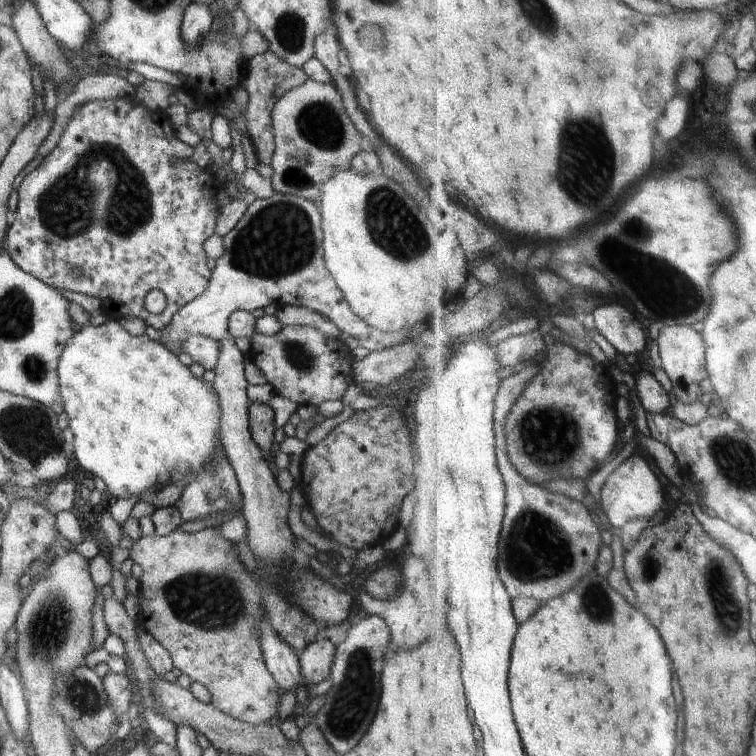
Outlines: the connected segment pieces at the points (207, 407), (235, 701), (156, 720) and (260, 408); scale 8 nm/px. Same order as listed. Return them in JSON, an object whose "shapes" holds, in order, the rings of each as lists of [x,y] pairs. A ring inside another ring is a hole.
{"shapes":[[[[108,320],[100,326],[83,326],[80,332],[70,338],[70,342],[66,344],[66,348],[60,355],[58,360],[58,368],[56,376],[60,384],[60,394],[62,394],[62,404],[64,404],[64,413],[68,416],[68,428],[72,430],[74,435],[74,456],[90,477],[99,477],[106,484],[107,491],[116,498],[130,498],[130,496],[145,495],[146,492],[157,493],[156,488],[162,486],[162,489],[171,484],[180,481],[179,479],[186,476],[196,476],[206,462],[212,460],[214,452],[222,447],[220,442],[220,404],[218,404],[218,394],[214,392],[212,386],[204,384],[204,379],[196,378],[190,368],[178,360],[178,357],[168,350],[158,341],[150,340],[146,335],[132,336],[124,330],[122,326],[115,320]]],[[[212,526],[206,527],[195,533],[187,533],[178,528],[167,535],[157,535],[156,533],[150,536],[142,535],[130,549],[130,558],[132,558],[134,563],[140,564],[140,568],[142,568],[142,577],[141,580],[139,580],[139,593],[137,594],[140,610],[136,616],[136,620],[144,627],[144,630],[148,634],[154,636],[156,642],[160,642],[160,644],[162,644],[168,651],[174,666],[176,666],[180,672],[183,672],[190,678],[190,680],[196,681],[206,688],[210,693],[212,703],[216,708],[219,708],[224,714],[227,714],[240,722],[258,725],[273,722],[276,719],[279,703],[281,701],[281,693],[277,686],[277,682],[274,680],[272,674],[270,674],[268,668],[266,668],[264,654],[262,654],[262,648],[260,648],[259,622],[262,620],[262,614],[266,614],[265,608],[263,607],[262,590],[255,582],[253,574],[248,572],[244,563],[236,558],[234,547],[235,544],[219,534],[219,527],[214,528]]],[[[125,654],[123,656],[126,665],[126,675],[130,679],[132,684],[132,700],[131,704],[136,704],[136,708],[139,712],[139,716],[144,718],[144,722],[147,724],[147,728],[164,744],[168,744],[170,748],[177,750],[177,738],[176,738],[176,725],[171,723],[167,718],[162,718],[160,714],[156,714],[154,710],[146,708],[144,706],[144,698],[140,694],[140,688],[138,688],[138,682],[136,682],[136,676],[134,676],[134,670],[130,659]]],[[[251,402],[248,411],[248,424],[250,434],[261,451],[265,452],[272,448],[275,441],[274,412],[270,404]]]]}

